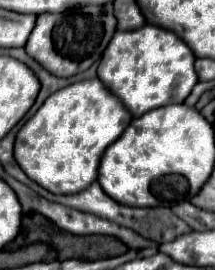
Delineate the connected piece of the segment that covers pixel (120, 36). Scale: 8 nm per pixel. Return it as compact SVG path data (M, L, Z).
M146 23L134 31L114 33L98 65L98 77L134 117L140 117L150 109L186 101L192 87L198 83L194 61L196 57L192 49L188 49L176 33Z

